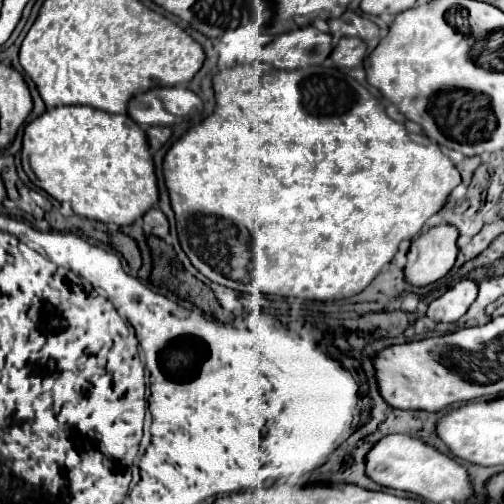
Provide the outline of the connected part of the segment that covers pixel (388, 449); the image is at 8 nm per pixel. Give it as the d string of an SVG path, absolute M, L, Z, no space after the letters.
M386 435L380 441L374 443L374 447L366 453L366 475L390 489L400 489L408 491L420 499L432 501L432 503L442 503L444 499L454 499L460 501L472 493L470 477L466 467L462 467L456 459L442 455L434 447L426 445L420 439L414 439L410 435Z

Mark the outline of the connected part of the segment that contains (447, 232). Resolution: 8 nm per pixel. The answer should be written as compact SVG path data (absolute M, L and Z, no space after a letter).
M436 225L418 235L408 251L406 279L416 287L424 287L444 277L456 261L456 239L458 229L454 225Z

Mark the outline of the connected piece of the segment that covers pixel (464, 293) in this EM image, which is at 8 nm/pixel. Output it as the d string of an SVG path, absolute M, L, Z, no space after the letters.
M464 279L456 283L450 291L446 291L442 297L434 299L428 305L426 315L434 321L458 321L474 303L476 295L478 295L478 281Z

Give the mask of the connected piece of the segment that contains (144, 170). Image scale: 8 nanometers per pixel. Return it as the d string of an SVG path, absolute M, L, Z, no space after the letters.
M86 105L48 109L26 125L22 137L22 161L26 161L24 167L34 173L32 181L40 189L50 193L60 203L68 201L72 205L72 211L86 219L94 219L100 223L116 223L118 227L124 227L132 225L158 203L156 171L152 155L148 151L146 133L138 127L138 123L134 123L128 115L122 113L104 113Z

